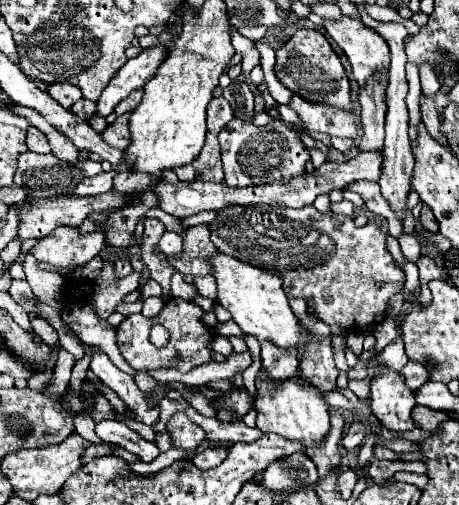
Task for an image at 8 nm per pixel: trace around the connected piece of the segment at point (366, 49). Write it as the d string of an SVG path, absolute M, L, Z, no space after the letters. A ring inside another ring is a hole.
M340 16L340 20L324 20L324 28L348 56L360 86L364 86L366 78L374 74L378 66L390 66L390 48L386 40L358 18Z

